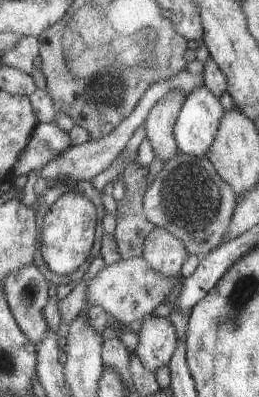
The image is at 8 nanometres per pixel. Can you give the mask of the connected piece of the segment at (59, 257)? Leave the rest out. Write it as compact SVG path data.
M68 191L68 193L62 193L54 201L54 205L50 207L50 211L44 217L41 235L41 252L50 271L54 271L56 275L70 275L88 259L90 249L96 239L98 216L96 205L86 195Z

